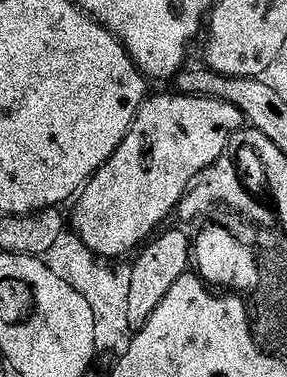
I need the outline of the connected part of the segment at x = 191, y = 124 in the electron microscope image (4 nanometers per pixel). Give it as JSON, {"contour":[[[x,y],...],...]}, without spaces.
{"contour":[[[172,92],[147,97],[120,148],[82,187],[73,203],[73,233],[101,258],[122,260],[135,249],[134,254],[157,226],[177,211],[195,178],[227,153],[226,145],[243,129],[240,108],[219,98],[192,96],[192,118],[178,114],[176,104],[166,100],[172,100]]]}

